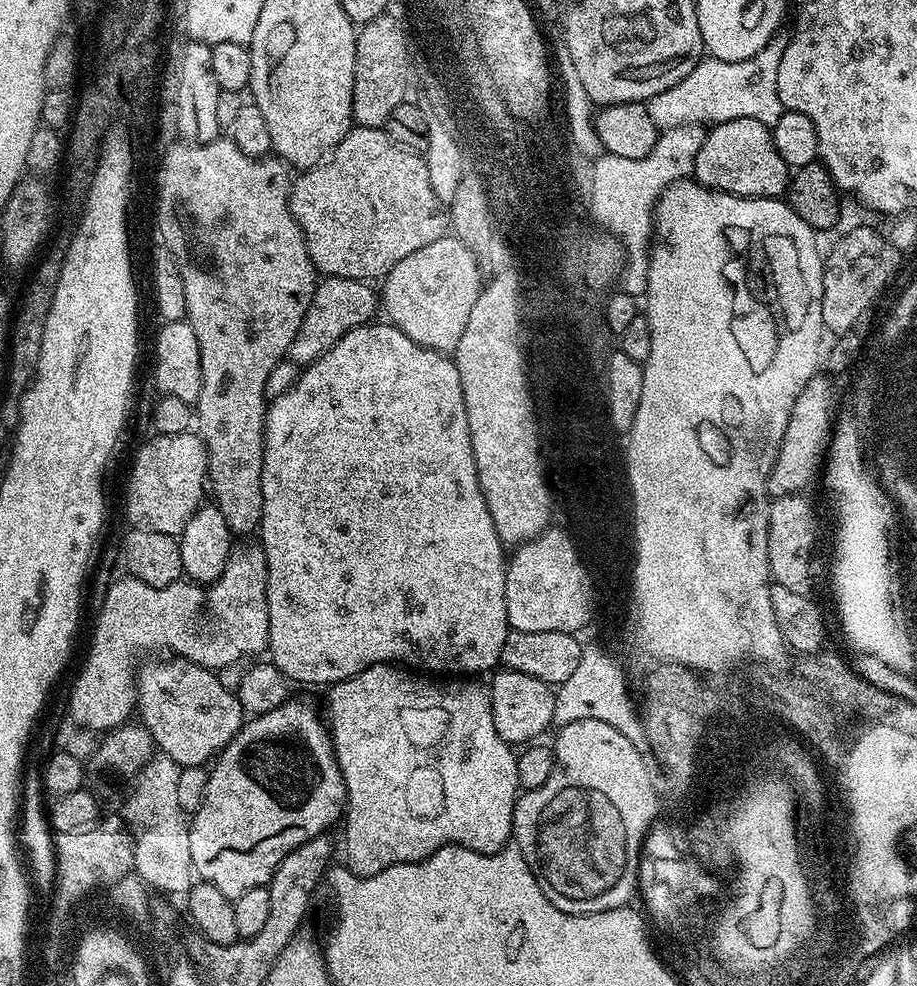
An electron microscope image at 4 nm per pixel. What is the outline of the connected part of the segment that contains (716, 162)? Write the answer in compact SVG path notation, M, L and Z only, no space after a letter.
M734 118L707 129L702 150L698 150L698 158L694 158L692 176L702 186L719 188L735 196L767 196L780 198L788 191L790 169L772 141L772 129L767 124L758 122L758 118Z

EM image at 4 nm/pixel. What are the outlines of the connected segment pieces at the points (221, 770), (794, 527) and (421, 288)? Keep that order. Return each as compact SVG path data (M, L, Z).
M289 698L284 701L282 706L270 710L261 716L251 717L240 729L240 733L224 747L223 752L215 757L211 765L212 773L208 776L208 781L204 784L204 801L200 804L200 809L196 812L196 817L191 817L188 833L190 834L190 858L194 862L196 876L205 884L218 886L226 898L233 902L246 890L254 890L271 885L272 875L278 870L282 858L286 858L288 852L292 852L298 846L302 846L310 838L325 835L329 831L328 827L332 823L339 821L345 815L348 802L348 791L342 778L342 770L338 766L336 751L332 748L332 734L326 723L325 717L320 716L304 700Z
M807 495L778 496L769 503L768 570L771 579L796 595L812 592L812 547L816 544L816 512Z
M446 234L430 246L422 246L422 250L414 250L414 254L402 258L394 270L383 277L384 292L382 288L382 308L388 311L387 319L396 325L402 334L414 338L427 348L433 348L445 354L455 353L458 342L462 338L462 330L466 330L466 322L470 319L470 310L474 310L474 302L478 302L478 294L482 287L480 280L482 265L476 259L475 252L467 248L455 235Z

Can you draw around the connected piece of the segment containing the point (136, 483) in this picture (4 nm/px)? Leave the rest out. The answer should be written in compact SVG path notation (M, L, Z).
M192 430L165 436L156 434L153 437L130 460L134 474L126 480L129 525L179 537L192 515L205 503L208 451L203 438Z

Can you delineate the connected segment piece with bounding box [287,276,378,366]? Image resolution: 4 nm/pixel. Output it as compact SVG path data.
M324 276L317 283L316 293L310 304L310 310L296 335L296 341L290 346L287 359L296 366L314 363L319 356L331 350L347 332L369 323L378 312L378 292L371 283L337 276Z

